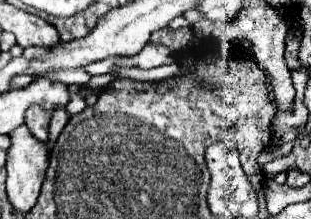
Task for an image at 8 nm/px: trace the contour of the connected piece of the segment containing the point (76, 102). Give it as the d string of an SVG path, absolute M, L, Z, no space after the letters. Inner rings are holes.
M73 85L73 87L71 87L71 103L65 107L65 111L67 111L67 115L71 117L71 115L75 115L75 113L81 113L83 109L85 109L85 99L83 99L83 95L79 93L79 87Z

